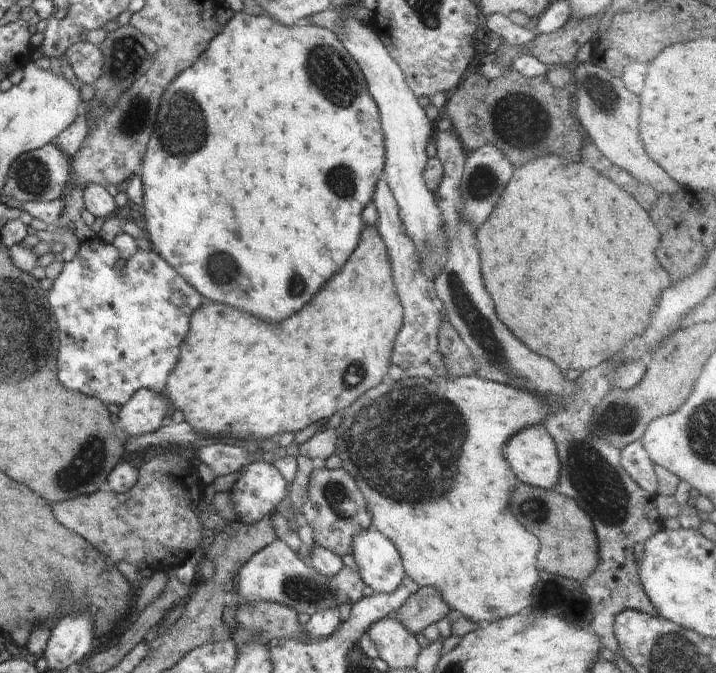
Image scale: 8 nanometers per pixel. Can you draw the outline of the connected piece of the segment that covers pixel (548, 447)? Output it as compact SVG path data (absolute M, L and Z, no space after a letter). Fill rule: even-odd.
M543 424L528 426L524 430L518 430L518 434L512 434L502 448L502 455L506 458L517 481L540 488L540 490L552 490L558 484L560 460L554 440Z

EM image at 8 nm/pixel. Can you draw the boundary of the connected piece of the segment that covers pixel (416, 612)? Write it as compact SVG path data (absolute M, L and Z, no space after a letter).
M420 587L395 613L398 622L404 626L406 632L416 636L426 627L437 623L450 612L450 606L442 602L442 596L436 588Z

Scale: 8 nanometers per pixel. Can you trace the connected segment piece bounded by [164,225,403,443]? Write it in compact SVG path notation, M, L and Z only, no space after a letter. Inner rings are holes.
M366 225L360 234L360 241L358 246L342 270L332 276L328 280L328 284L294 316L286 318L284 322L278 324L268 324L264 320L260 320L258 316L234 310L234 308L214 303L213 301L206 301L190 316L190 327L188 334L184 336L182 344L180 344L180 359L178 364L174 366L172 372L166 380L165 398L170 401L173 411L182 411L184 414L184 422L188 422L196 432L207 433L211 437L211 441L219 440L221 437L228 437L234 439L246 440L254 439L258 443L264 439L270 440L275 434L283 432L296 433L306 427L321 421L324 418L330 418L338 410L344 411L346 406L350 406L360 394L364 394L366 390L378 386L382 383L384 375L388 373L391 367L390 356L392 356L392 346L394 346L394 338L398 335L403 324L403 308L396 292L396 286L391 276L392 270L386 246L378 234L378 230L374 225ZM338 350L348 350L346 358L342 358L342 362L338 362Z

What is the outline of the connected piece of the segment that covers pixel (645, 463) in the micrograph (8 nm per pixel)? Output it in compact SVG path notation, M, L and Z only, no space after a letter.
M639 441L628 444L620 449L620 466L622 470L650 496L656 496L658 491L657 476L654 464L650 461L646 450Z

